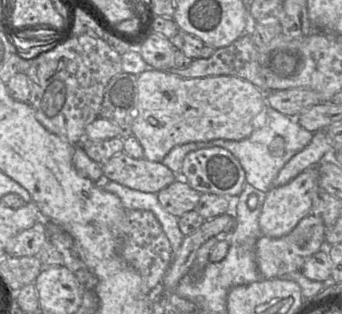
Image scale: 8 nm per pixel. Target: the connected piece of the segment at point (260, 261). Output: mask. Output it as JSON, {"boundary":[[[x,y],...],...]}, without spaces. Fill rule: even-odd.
{"boundary":[[[310,213],[301,219],[291,232],[280,238],[261,235],[256,243],[256,263],[263,278],[278,278],[290,272],[301,271],[310,256],[326,247],[325,230],[323,221]]]}

